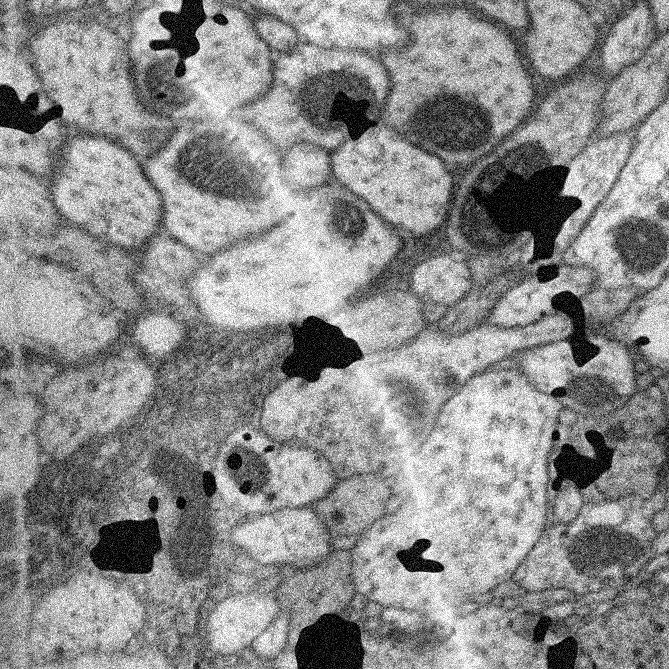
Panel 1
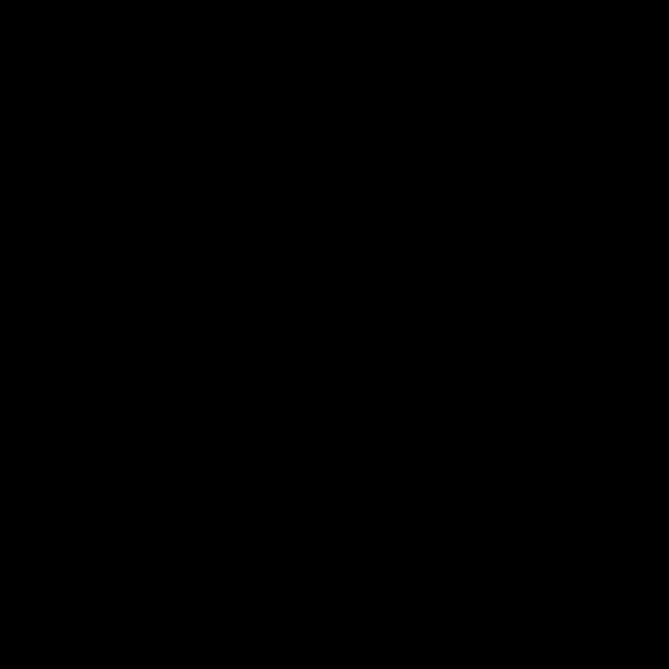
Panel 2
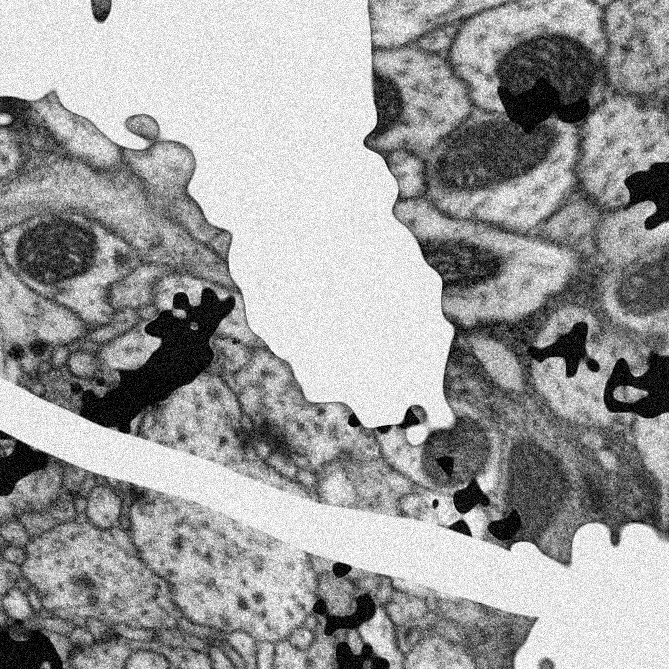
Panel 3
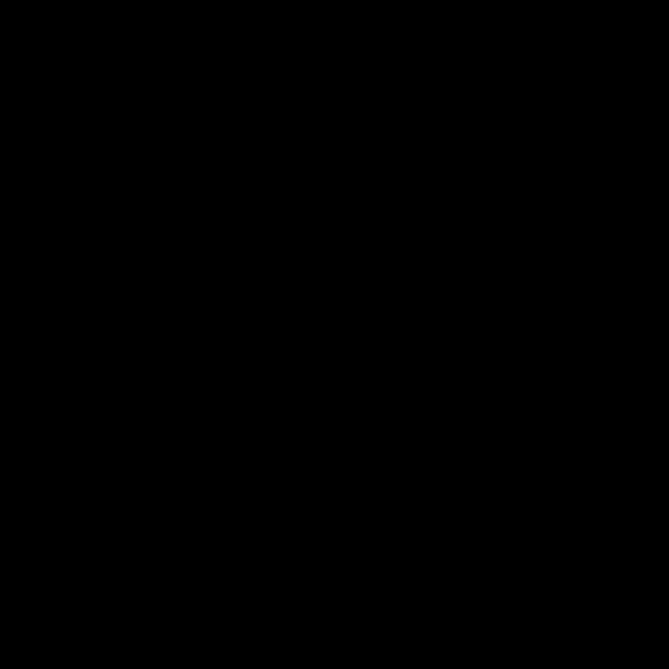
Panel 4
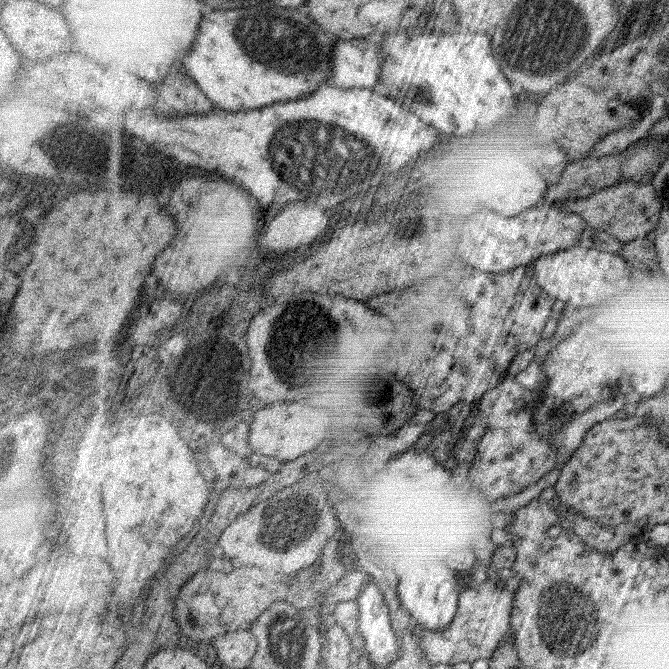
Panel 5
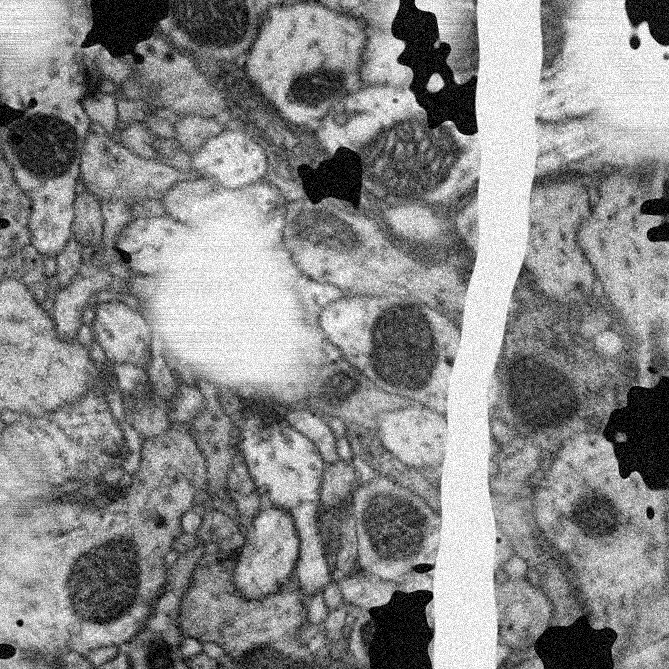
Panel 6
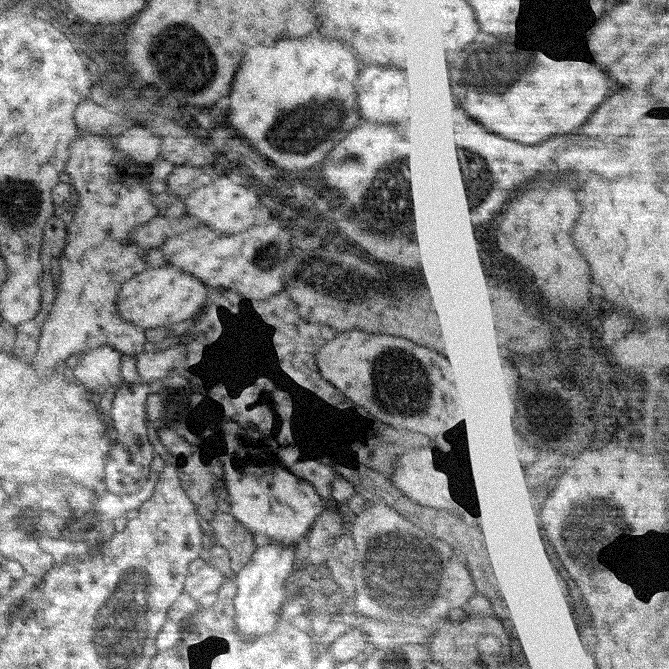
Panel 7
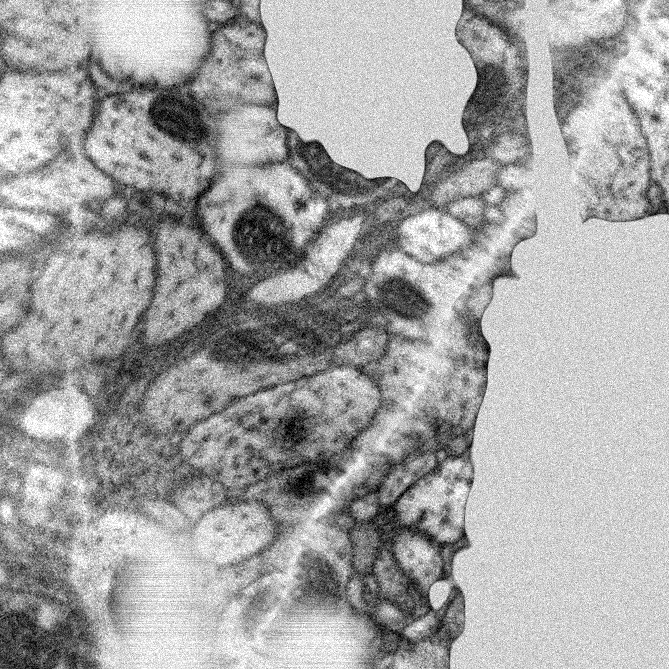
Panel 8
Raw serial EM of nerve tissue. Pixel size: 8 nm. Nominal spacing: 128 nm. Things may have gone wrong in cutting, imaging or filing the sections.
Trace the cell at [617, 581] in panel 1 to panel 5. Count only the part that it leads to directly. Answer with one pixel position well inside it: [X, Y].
[626, 471]

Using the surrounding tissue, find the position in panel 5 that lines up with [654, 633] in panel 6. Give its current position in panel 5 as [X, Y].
[74, 601]

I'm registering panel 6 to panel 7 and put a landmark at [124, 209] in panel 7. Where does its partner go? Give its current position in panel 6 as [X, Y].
[148, 151]

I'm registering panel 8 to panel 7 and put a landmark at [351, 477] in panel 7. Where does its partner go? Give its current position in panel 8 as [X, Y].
[353, 504]

